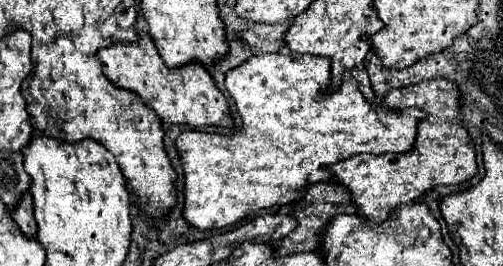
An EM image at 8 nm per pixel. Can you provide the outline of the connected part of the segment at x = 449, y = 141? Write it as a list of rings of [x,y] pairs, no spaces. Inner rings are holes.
[[[425,80],[413,86],[393,88],[387,92],[381,106],[397,112],[405,108],[427,110],[427,118],[417,122],[417,138],[409,152],[351,156],[331,166],[333,180],[351,192],[357,216],[363,216],[369,224],[381,224],[395,206],[413,202],[433,186],[461,184],[477,174],[475,146],[459,122],[459,92],[449,80]]]

